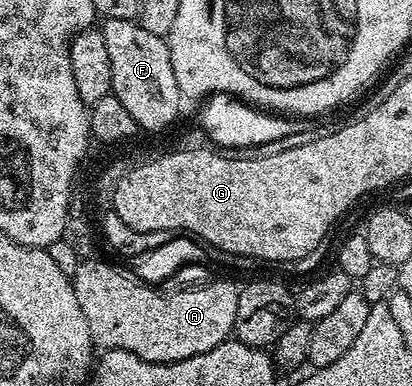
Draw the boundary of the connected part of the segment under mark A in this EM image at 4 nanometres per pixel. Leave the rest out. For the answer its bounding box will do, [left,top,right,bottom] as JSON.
[71,259,239,363]

